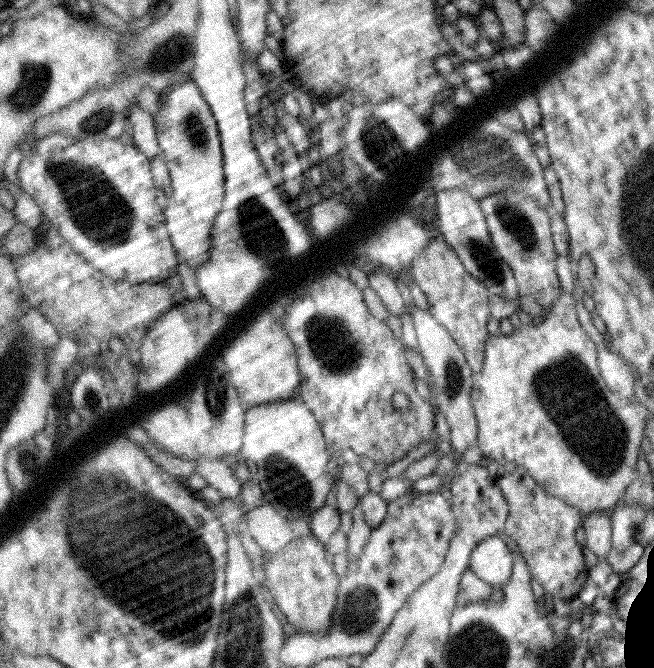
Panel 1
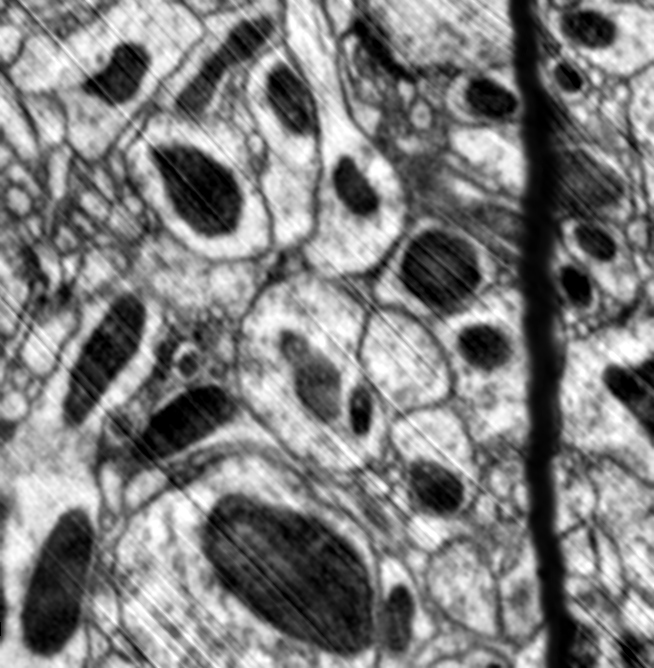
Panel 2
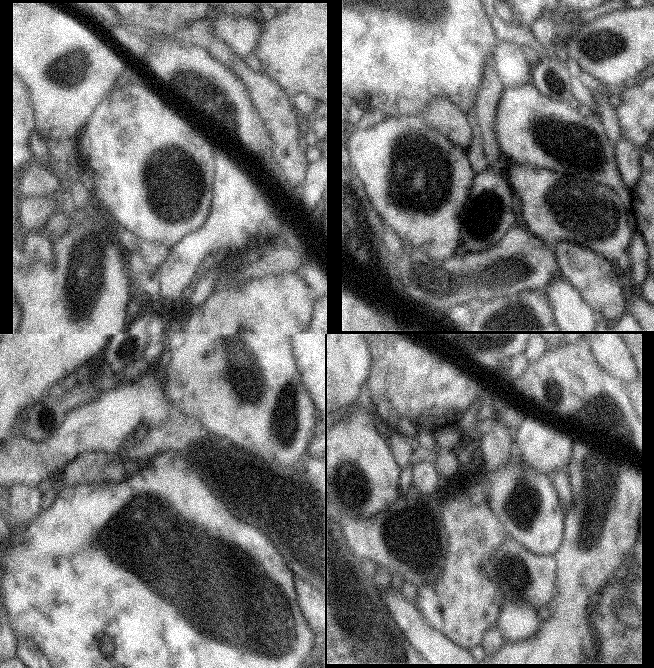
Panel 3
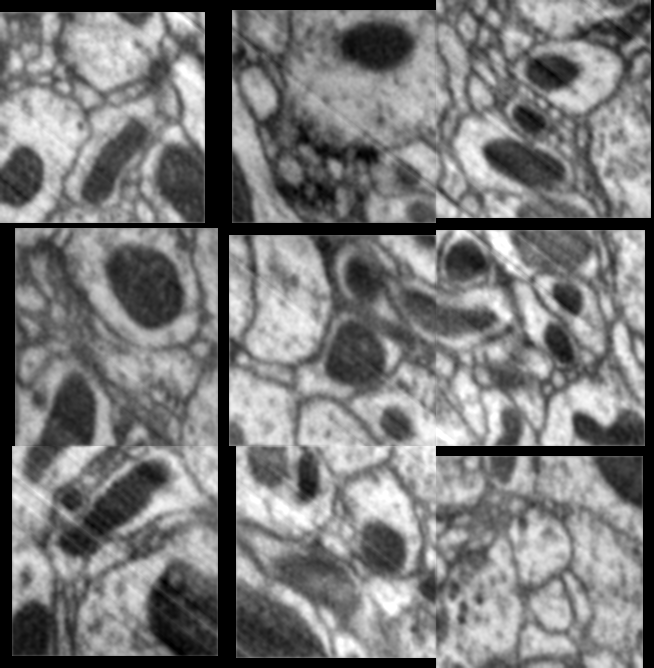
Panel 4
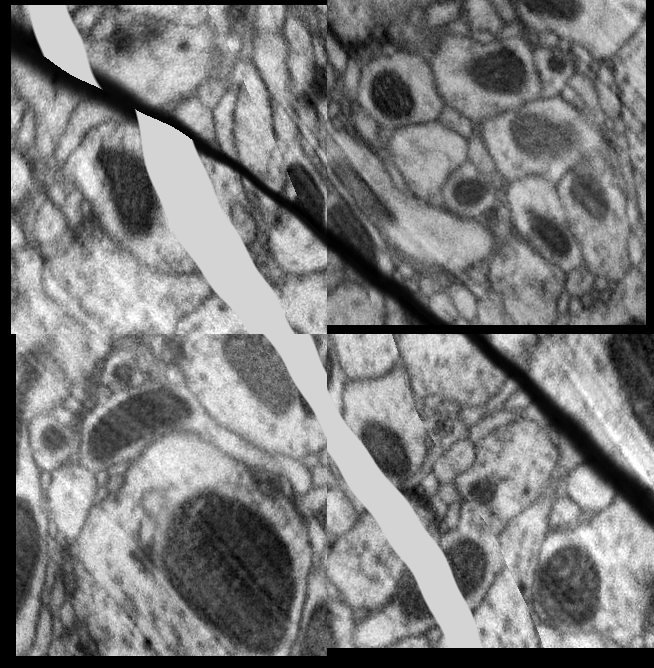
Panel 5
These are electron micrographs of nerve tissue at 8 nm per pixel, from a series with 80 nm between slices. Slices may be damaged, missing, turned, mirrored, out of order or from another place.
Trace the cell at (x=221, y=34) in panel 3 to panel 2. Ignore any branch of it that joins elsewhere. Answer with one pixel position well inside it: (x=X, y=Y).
(x=340, y=0)

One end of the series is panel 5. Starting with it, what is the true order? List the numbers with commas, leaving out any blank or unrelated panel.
5, 1, 2, 4, 3

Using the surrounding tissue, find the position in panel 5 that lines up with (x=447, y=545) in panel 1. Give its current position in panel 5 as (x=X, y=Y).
(x=539, y=474)

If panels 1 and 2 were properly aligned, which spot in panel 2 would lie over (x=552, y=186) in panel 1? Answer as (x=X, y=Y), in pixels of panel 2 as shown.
(x=637, y=192)

